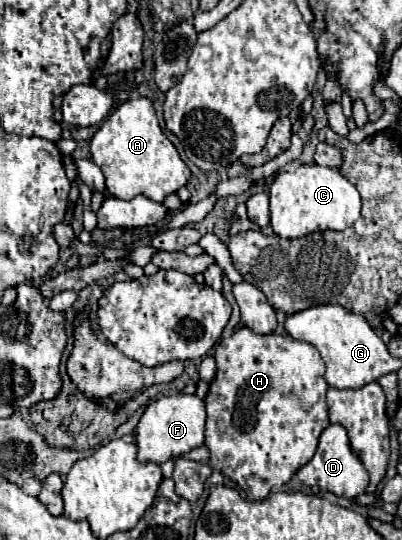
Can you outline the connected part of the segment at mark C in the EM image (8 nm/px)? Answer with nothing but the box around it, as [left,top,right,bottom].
[269,164,361,238]

